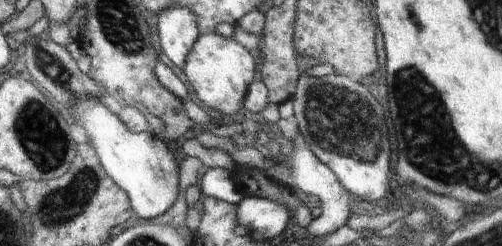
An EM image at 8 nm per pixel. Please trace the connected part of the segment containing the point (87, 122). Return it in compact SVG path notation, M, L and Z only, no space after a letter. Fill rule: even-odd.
M102 99L86 101L76 111L76 121L90 133L93 149L100 157L101 166L117 183L117 186L129 195L134 220L145 221L166 213L178 197L179 164L174 159L171 145L148 132L132 133L114 115Z

